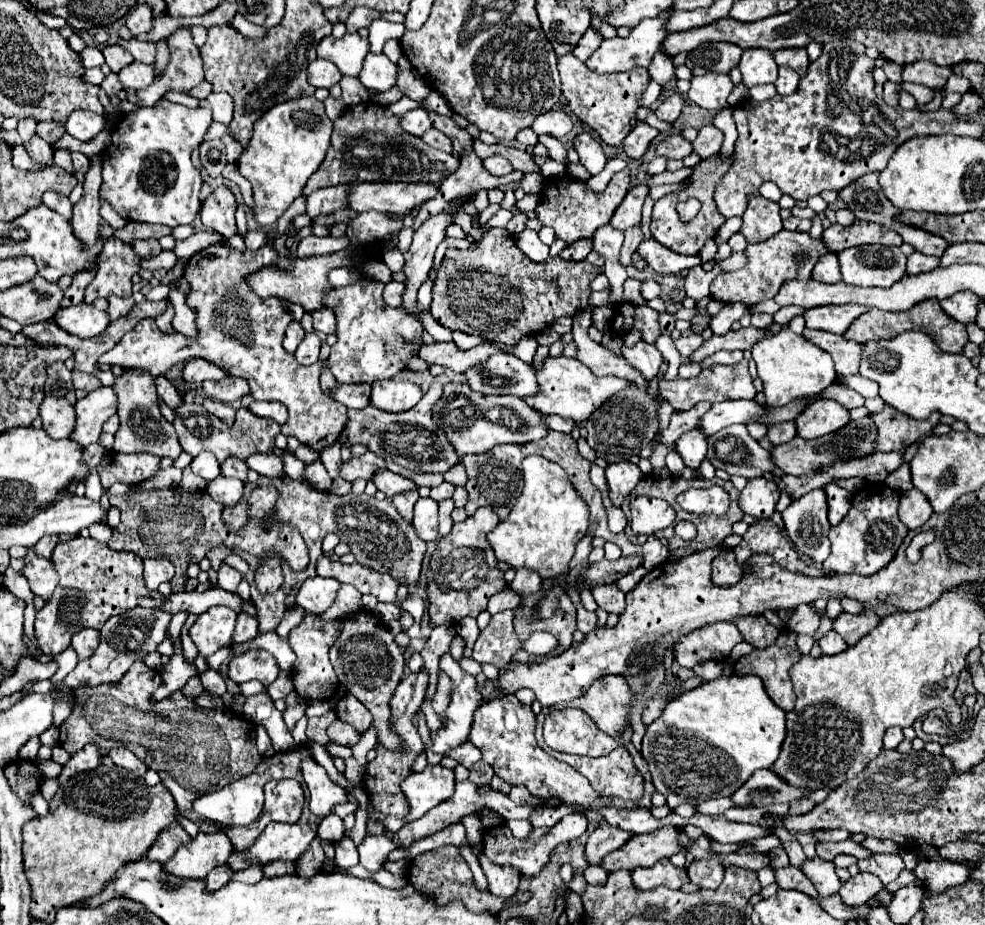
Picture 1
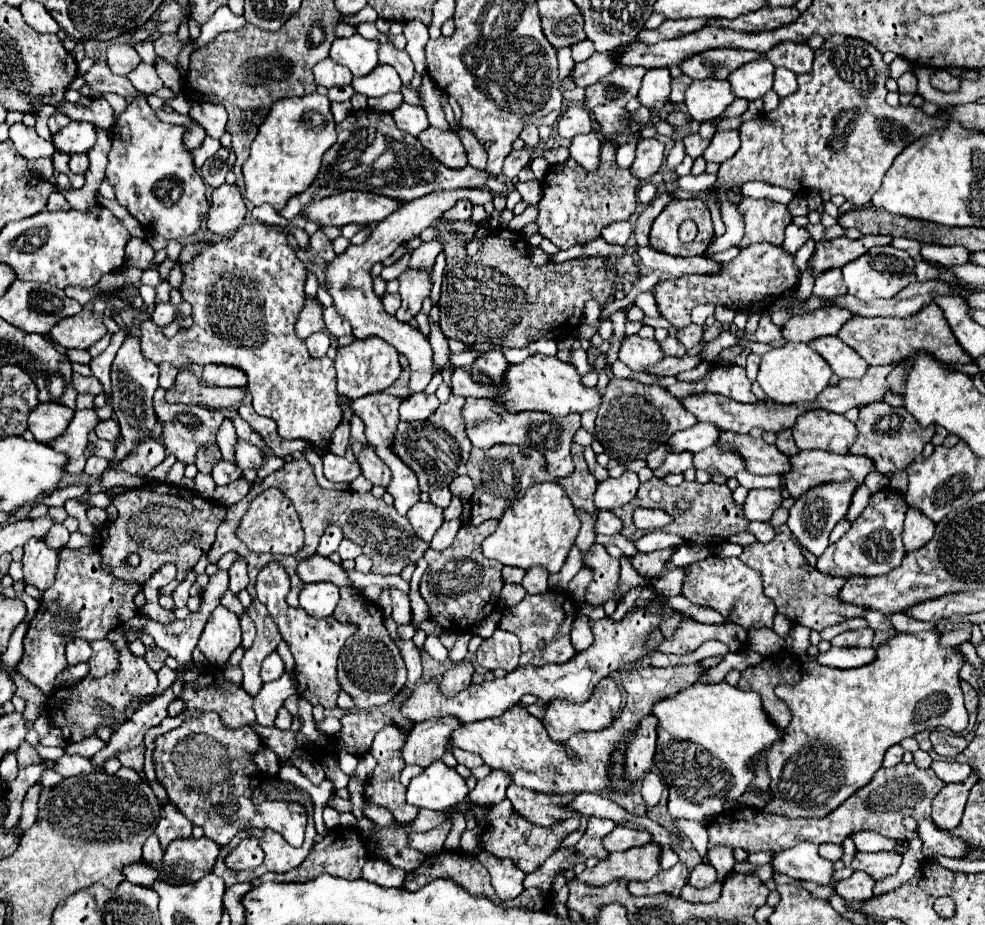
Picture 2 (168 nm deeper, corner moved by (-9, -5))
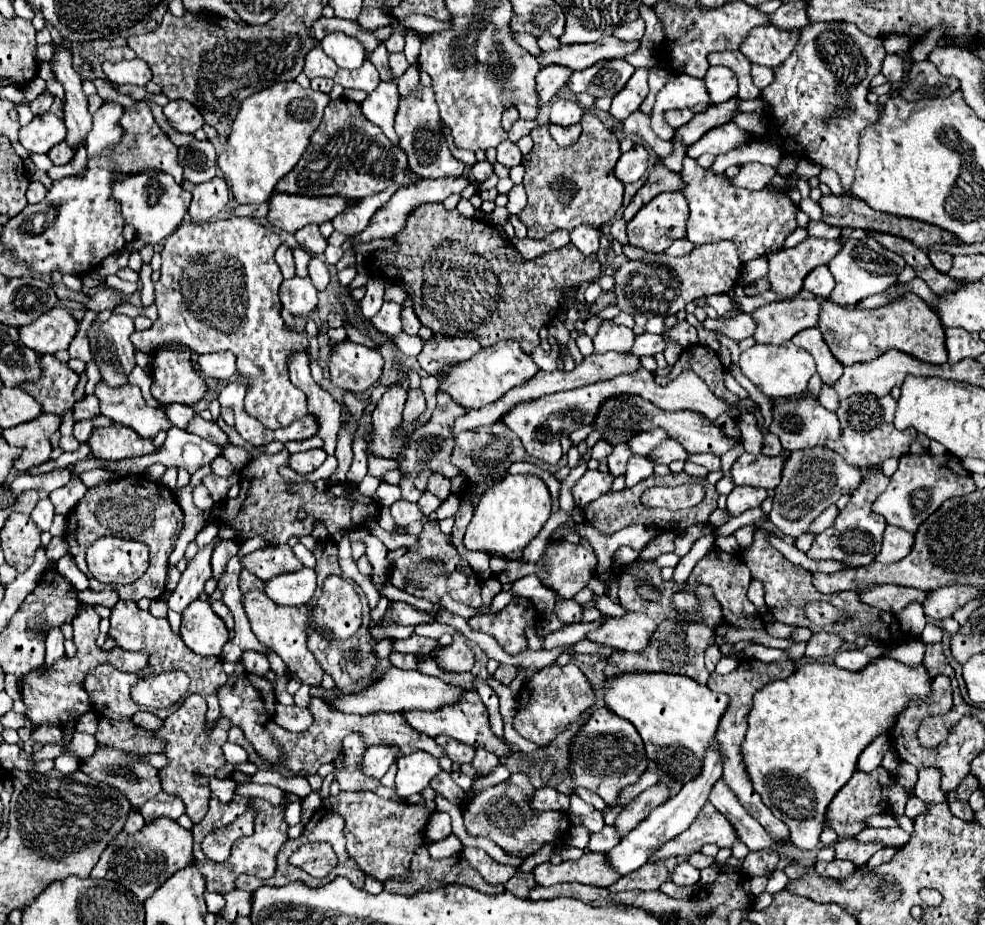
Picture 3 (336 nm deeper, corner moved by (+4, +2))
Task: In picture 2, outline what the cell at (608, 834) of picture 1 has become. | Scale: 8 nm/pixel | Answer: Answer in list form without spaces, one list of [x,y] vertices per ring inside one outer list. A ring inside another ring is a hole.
[[[617,826],[609,836],[605,836],[605,846],[607,846],[609,852],[629,850],[629,848],[635,848],[635,846],[645,846],[649,842],[651,842],[649,832],[629,830],[627,826]]]

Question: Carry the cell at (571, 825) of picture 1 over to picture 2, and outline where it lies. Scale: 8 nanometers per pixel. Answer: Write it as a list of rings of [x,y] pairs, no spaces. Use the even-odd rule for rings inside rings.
[[[513,814],[509,818],[495,818],[483,828],[481,848],[499,856],[499,858],[511,858],[523,872],[535,872],[535,868],[539,868],[539,864],[543,864],[543,860],[547,860],[559,848],[563,838],[577,830],[577,826],[579,826],[577,818],[569,818],[561,824],[551,826],[551,828],[535,826],[519,814]]]

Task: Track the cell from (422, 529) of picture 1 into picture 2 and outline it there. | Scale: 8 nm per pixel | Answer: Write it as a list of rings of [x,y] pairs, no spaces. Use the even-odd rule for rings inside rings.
[[[417,502],[409,512],[407,512],[407,520],[413,526],[415,534],[425,540],[431,542],[433,534],[439,530],[439,526],[443,524],[443,510],[431,506],[429,502]]]

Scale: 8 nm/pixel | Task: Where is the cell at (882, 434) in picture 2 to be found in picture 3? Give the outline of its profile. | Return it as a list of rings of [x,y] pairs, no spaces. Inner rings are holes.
[[[856,395],[840,401],[836,415],[842,425],[842,435],[838,441],[828,441],[828,447],[850,461],[850,465],[858,465],[858,469],[882,465],[882,461],[886,461],[888,457],[902,457],[904,453],[908,453],[910,443],[916,439],[916,429],[898,431],[894,427],[894,411],[896,401],[890,395]]]

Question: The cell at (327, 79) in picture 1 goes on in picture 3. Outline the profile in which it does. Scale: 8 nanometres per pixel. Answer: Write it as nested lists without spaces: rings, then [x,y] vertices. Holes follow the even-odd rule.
[[[316,45],[308,55],[306,55],[306,63],[304,63],[304,75],[308,79],[316,79],[316,77],[334,77],[336,75],[336,63],[322,51],[320,45]]]

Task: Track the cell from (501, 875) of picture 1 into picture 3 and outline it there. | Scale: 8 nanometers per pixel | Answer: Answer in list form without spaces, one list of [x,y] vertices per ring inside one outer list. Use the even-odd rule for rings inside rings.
[[[464,847],[462,853],[464,853],[464,857],[468,859],[468,863],[484,877],[484,881],[486,881],[488,885],[502,885],[502,883],[506,883],[506,881],[516,873],[514,867],[496,863],[484,849]]]

